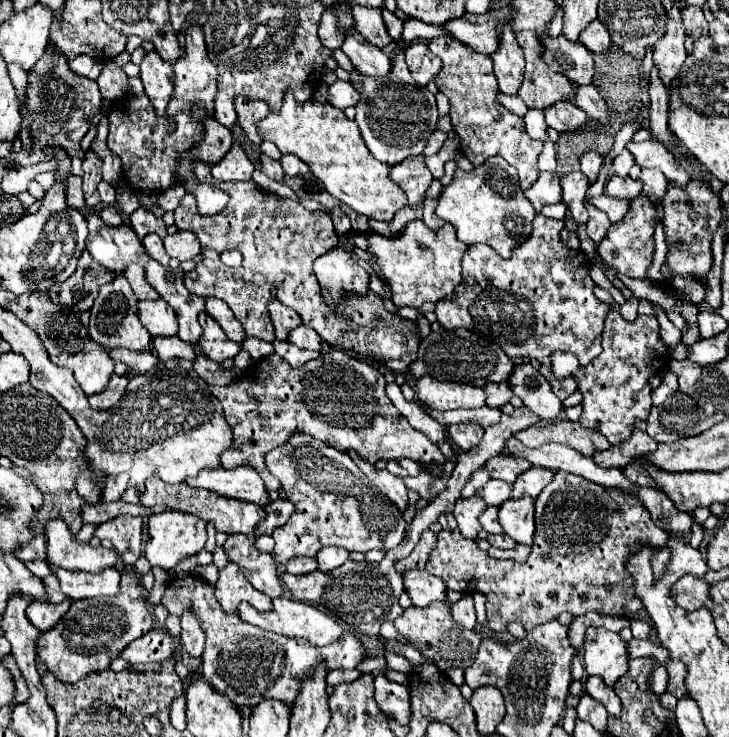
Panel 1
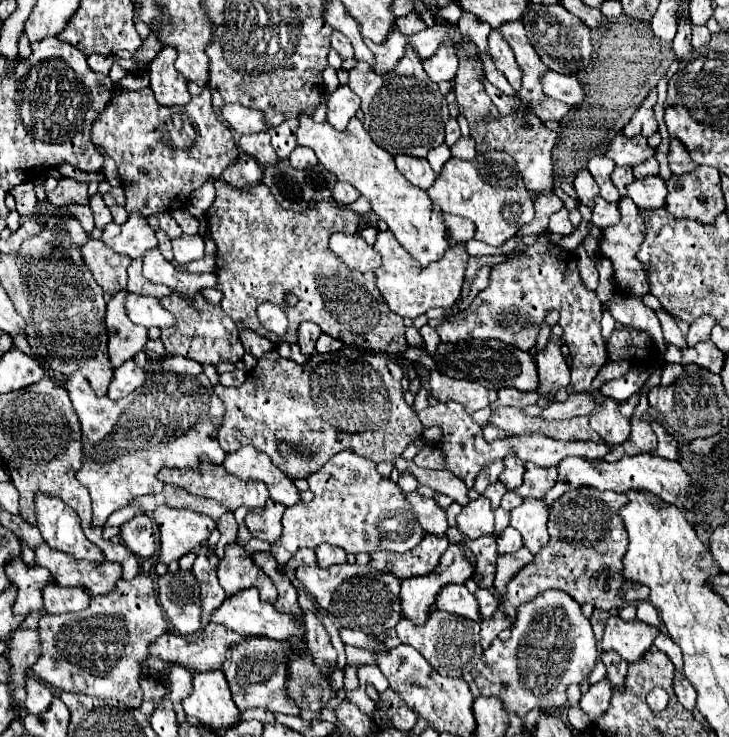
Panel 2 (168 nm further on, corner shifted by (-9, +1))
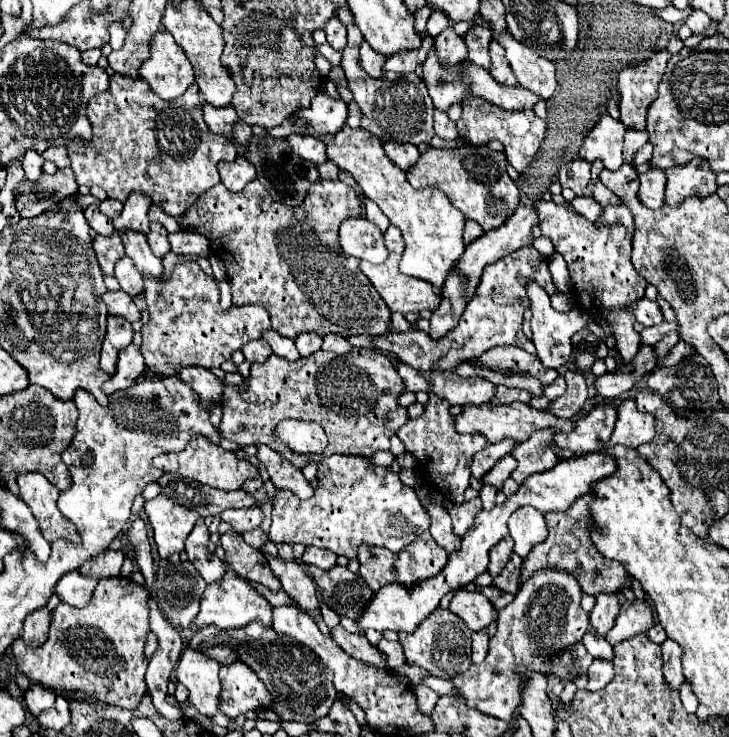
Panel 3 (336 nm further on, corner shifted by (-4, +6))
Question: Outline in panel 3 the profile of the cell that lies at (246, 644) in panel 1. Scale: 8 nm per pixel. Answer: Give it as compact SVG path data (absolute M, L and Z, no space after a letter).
M243 661L223 665L219 679L223 685L221 711L231 719L237 719L245 711L255 711L257 707L269 707L273 703L263 681Z

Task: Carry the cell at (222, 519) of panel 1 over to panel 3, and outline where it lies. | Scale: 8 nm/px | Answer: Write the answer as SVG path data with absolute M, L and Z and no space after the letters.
M193 437L189 445L181 453L169 453L169 455L159 455L153 459L153 465L161 471L169 473L179 473L187 479L193 479L197 483L221 489L221 491L237 491L243 487L245 481L259 477L259 469L251 461L241 461L237 459L231 451L225 451L223 447L213 445L205 437Z

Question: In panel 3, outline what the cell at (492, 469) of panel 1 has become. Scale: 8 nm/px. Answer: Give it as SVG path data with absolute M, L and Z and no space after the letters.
M505 455L501 461L497 461L497 465L483 477L483 483L489 483L497 489L503 487L503 481L511 475L511 471L517 467L517 461L513 459L513 455Z

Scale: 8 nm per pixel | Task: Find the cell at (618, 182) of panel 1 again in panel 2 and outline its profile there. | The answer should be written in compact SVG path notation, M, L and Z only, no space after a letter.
M658 174L646 180L636 180L626 190L638 208L662 208L666 204L666 182Z

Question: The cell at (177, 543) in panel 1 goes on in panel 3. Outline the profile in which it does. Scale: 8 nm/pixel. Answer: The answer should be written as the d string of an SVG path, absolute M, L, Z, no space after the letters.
M163 495L145 501L145 513L153 527L153 539L163 559L185 549L185 539L199 519L197 511L177 505Z

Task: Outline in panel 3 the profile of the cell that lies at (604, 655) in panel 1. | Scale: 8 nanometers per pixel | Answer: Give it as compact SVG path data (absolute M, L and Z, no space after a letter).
M625 601L621 605L617 619L615 619L615 627L605 635L605 639L611 645L617 645L625 639L647 633L653 625L655 625L655 621L653 621L653 613L651 613L649 603L645 603L645 601L643 603L641 601L635 601L635 603Z

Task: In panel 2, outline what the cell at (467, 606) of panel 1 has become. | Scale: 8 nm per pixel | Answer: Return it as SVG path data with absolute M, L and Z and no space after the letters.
M476 590L474 592L474 596L476 596L476 600L478 600L478 604L480 604L480 612L482 612L482 618L486 620L486 618L490 618L492 614L494 614L494 610L500 606L500 600L498 598L494 598L494 594L490 592L490 590Z

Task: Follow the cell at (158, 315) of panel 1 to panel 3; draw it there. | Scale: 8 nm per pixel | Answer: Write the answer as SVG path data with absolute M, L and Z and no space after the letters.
M121 289L119 291L107 291L103 295L103 301L105 301L111 315L119 315L119 317L131 321L131 323L141 319L141 311L137 309L133 297L129 293L121 291Z

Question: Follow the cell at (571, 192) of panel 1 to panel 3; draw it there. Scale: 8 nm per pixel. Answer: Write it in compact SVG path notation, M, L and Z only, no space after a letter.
M573 159L559 171L559 183L563 187L573 189L581 197L591 197L589 193L589 181L591 181L591 163L583 159Z

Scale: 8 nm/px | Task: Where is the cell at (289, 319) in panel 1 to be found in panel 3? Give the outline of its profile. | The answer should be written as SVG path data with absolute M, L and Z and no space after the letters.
M307 331L307 333L301 333L295 339L295 345L297 345L297 351L299 351L301 357L309 357L309 355L313 355L321 347L321 341L323 339L315 331Z

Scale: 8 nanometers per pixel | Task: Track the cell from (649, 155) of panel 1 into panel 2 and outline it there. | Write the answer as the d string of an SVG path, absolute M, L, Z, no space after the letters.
M622 130L608 144L604 156L616 162L616 166L636 166L646 158L654 156L654 150L646 144L646 138L626 138Z

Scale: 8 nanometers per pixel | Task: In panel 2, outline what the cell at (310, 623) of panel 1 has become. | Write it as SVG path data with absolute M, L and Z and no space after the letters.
M246 588L222 602L222 606L210 616L212 624L224 624L226 628L242 634L242 636L266 636L274 640L286 640L290 636L302 636L306 632L304 626L296 626L294 618L290 614L280 614L274 610L272 604L266 604L260 600L260 594L256 588Z

